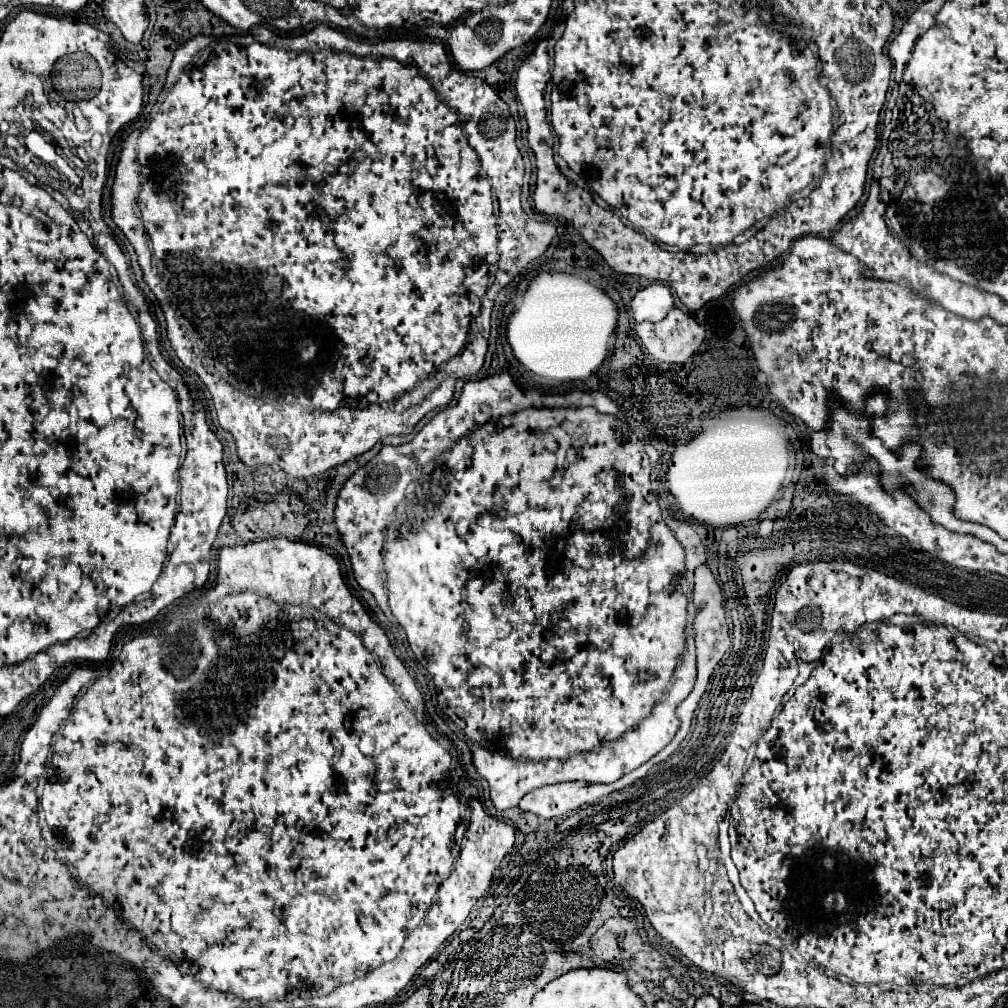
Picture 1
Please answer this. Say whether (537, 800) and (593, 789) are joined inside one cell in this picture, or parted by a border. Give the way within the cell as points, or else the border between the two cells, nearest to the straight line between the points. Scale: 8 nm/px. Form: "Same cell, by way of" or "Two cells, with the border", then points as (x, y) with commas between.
Same cell, by way of (546, 793), (587, 797)

